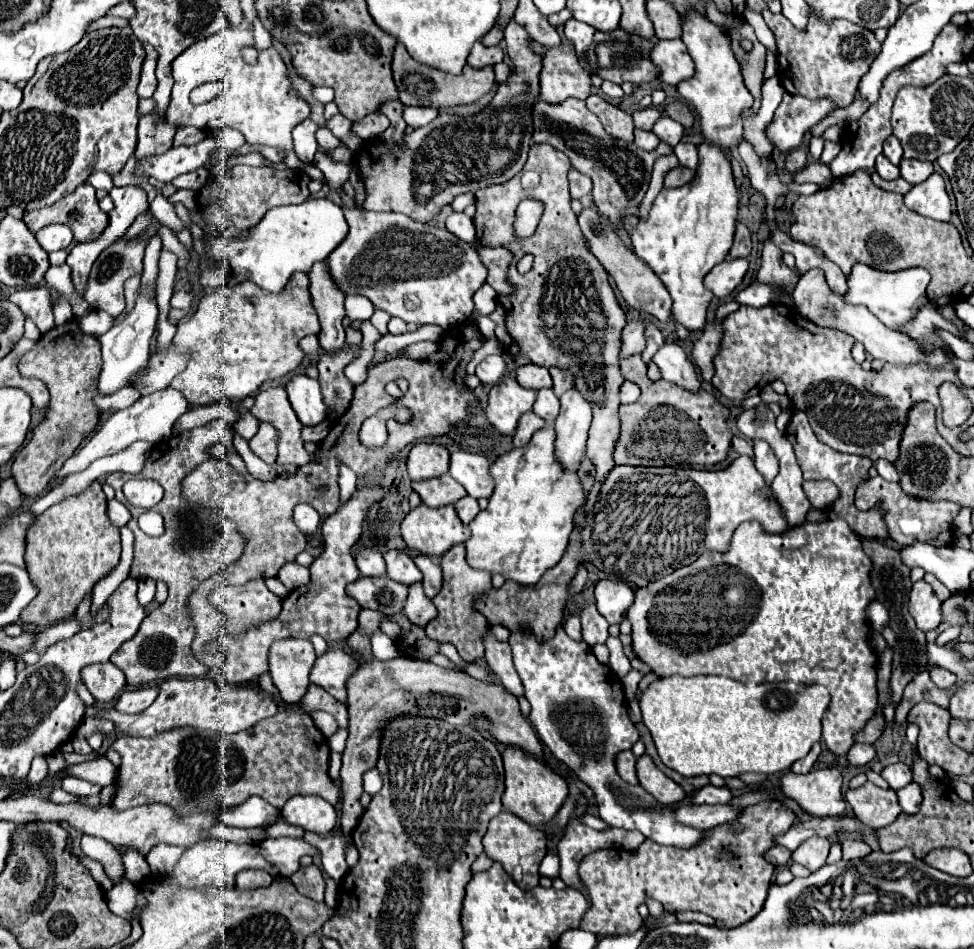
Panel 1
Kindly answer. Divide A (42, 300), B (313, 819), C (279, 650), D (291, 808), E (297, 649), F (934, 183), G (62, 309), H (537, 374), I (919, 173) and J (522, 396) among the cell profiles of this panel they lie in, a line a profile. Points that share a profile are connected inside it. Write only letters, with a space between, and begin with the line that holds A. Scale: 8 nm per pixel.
A
B D
C E
F
G
H
I
J

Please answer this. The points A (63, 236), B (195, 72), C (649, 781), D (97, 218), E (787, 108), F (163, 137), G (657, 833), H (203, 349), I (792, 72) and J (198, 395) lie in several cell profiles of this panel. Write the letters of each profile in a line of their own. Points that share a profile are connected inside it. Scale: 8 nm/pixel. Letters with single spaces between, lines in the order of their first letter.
A
B
C
D
E
F
G
H J
I

